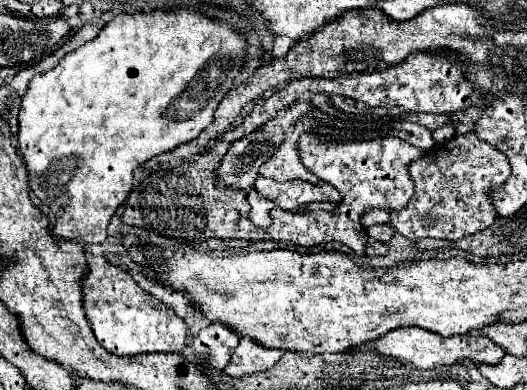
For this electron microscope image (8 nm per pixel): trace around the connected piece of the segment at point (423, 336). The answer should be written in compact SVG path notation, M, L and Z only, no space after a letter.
M404 327L404 329L394 329L392 333L386 333L384 337L368 343L368 345L360 345L356 347L358 351L370 351L370 349L378 349L382 355L390 355L402 363L408 365L416 365L418 369L434 369L436 365L456 365L462 363L464 359L472 361L472 363L484 363L484 365L496 365L500 363L500 359L506 355L506 351L496 345L492 339L488 339L486 335L474 331L468 335L460 335L460 337L442 337L442 335L432 335L432 331L424 331L420 327Z

